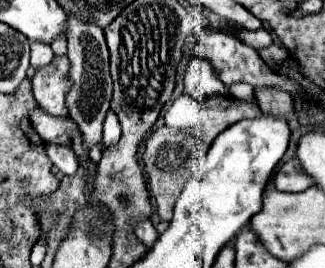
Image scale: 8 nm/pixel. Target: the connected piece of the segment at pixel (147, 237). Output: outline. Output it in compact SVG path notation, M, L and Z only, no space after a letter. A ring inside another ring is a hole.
M152 221L138 223L138 225L136 225L136 237L146 245L146 249L152 249L152 245L154 245L156 239L158 239L158 233L156 233Z

